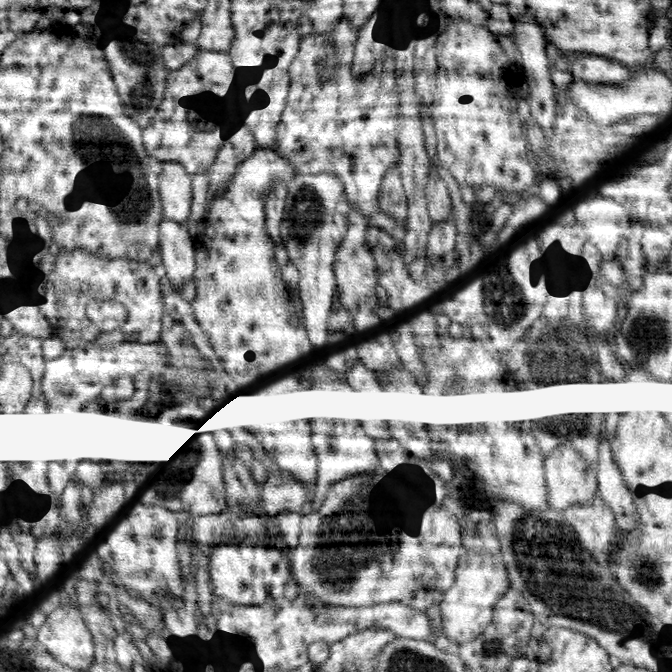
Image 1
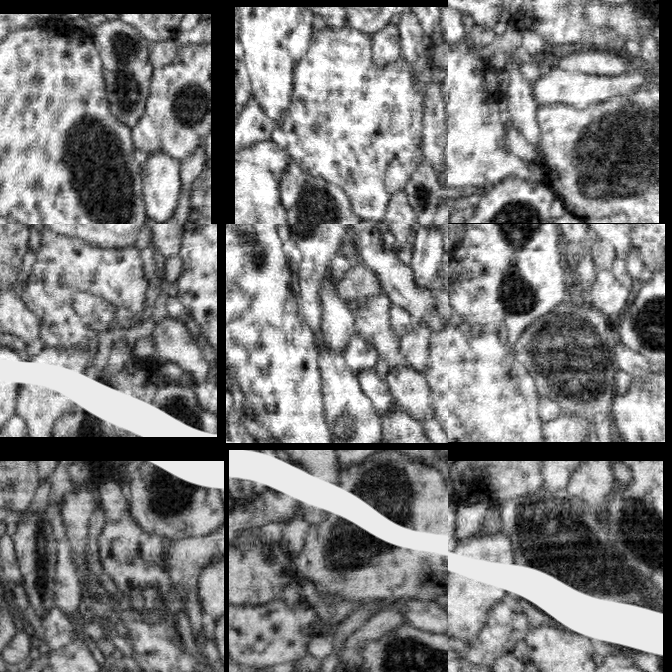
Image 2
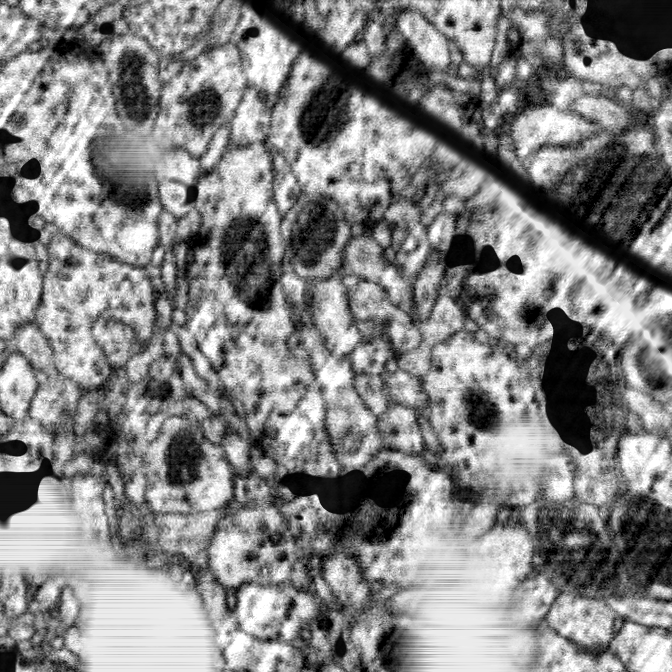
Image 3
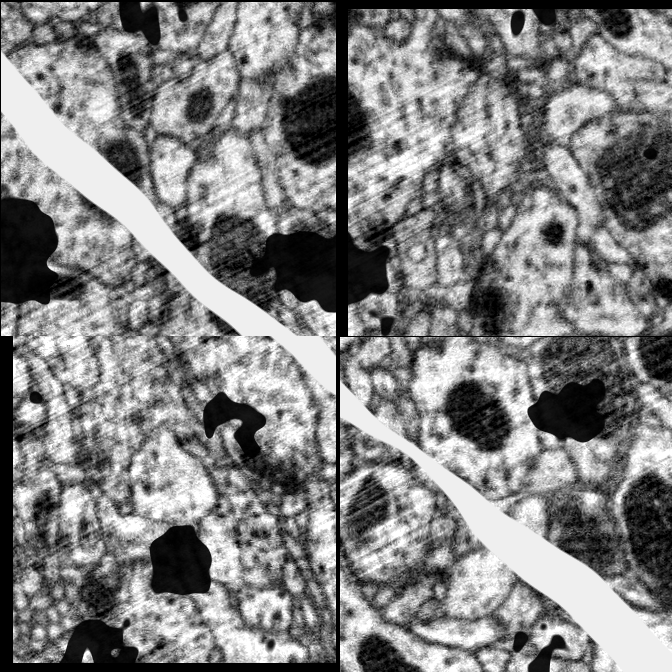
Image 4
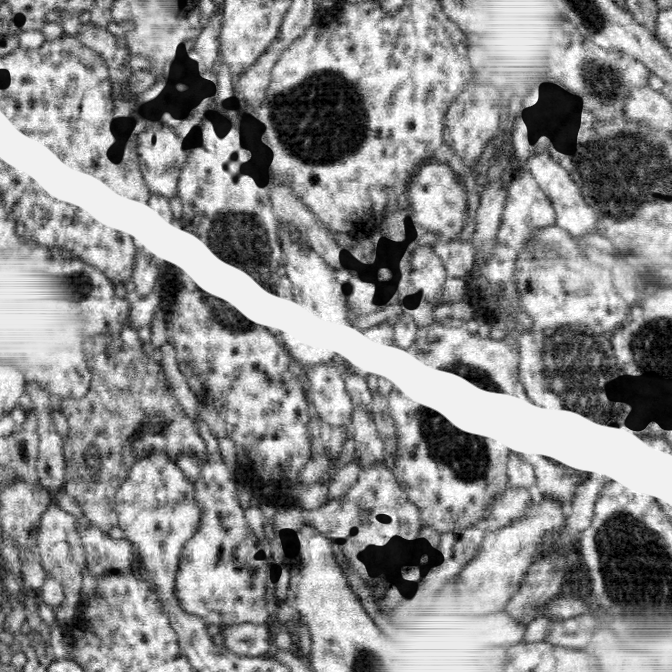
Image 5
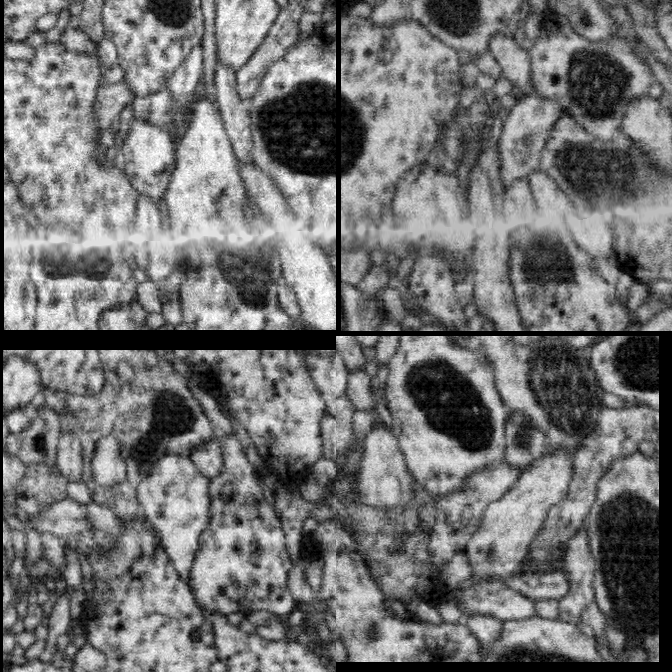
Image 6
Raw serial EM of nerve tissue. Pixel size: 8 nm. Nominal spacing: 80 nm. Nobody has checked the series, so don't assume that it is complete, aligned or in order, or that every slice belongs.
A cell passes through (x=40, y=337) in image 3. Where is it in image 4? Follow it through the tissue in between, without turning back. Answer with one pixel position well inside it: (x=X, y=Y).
(x=60, y=447)

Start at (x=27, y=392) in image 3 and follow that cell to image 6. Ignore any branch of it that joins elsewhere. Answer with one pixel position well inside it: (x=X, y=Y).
(x=18, y=382)

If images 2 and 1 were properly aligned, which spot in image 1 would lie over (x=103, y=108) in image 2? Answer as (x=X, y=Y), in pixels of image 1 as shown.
(x=111, y=110)

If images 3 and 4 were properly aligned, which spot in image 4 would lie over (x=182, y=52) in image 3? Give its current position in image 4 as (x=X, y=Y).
(x=183, y=48)

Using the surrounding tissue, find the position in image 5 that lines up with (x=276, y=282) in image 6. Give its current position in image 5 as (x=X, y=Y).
(x=273, y=276)

